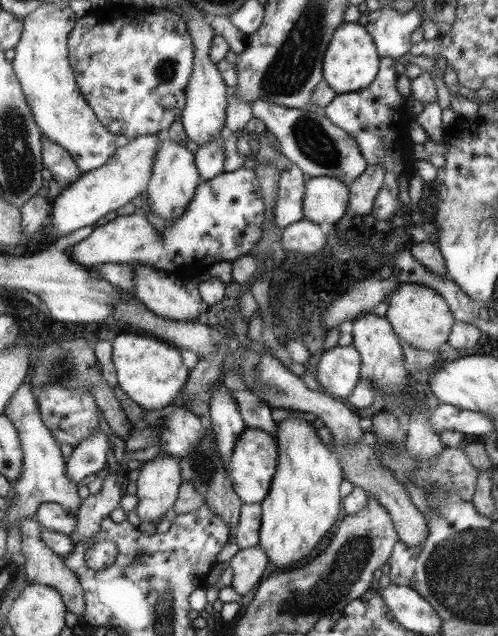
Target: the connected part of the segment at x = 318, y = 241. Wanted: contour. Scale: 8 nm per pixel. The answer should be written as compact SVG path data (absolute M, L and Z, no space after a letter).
M302 219L300 222L283 229L281 246L286 253L315 254L327 246L327 236L321 232L319 225Z

